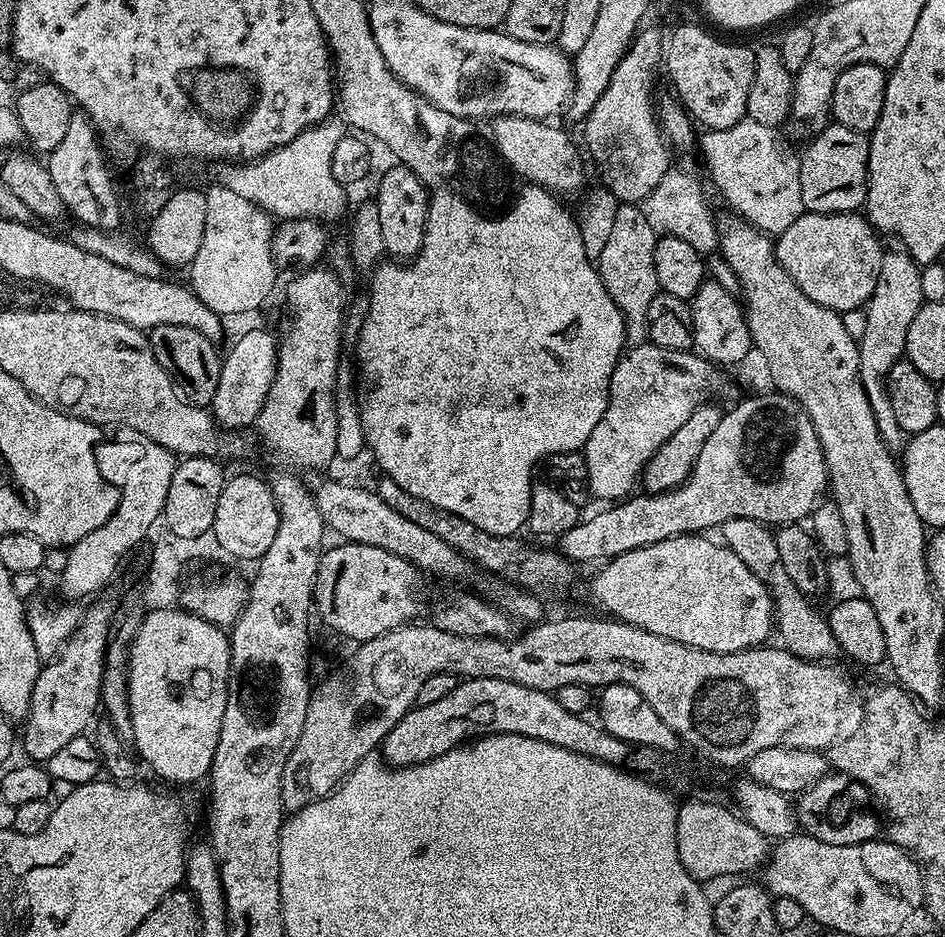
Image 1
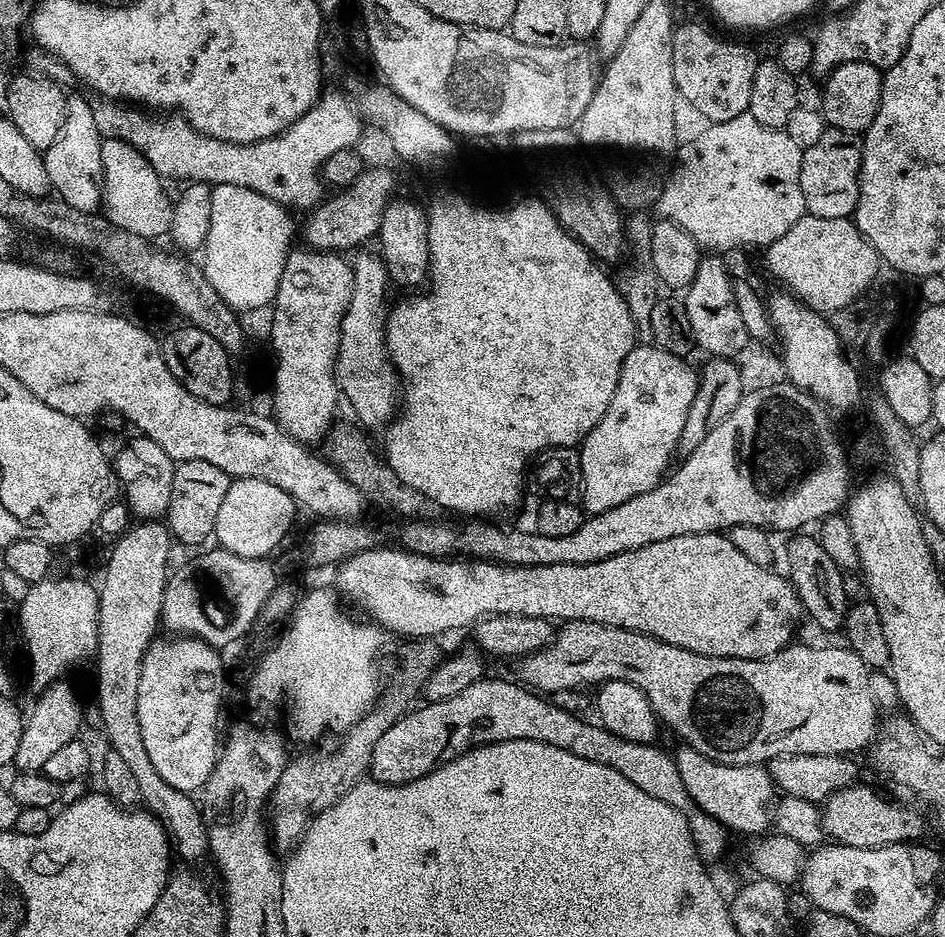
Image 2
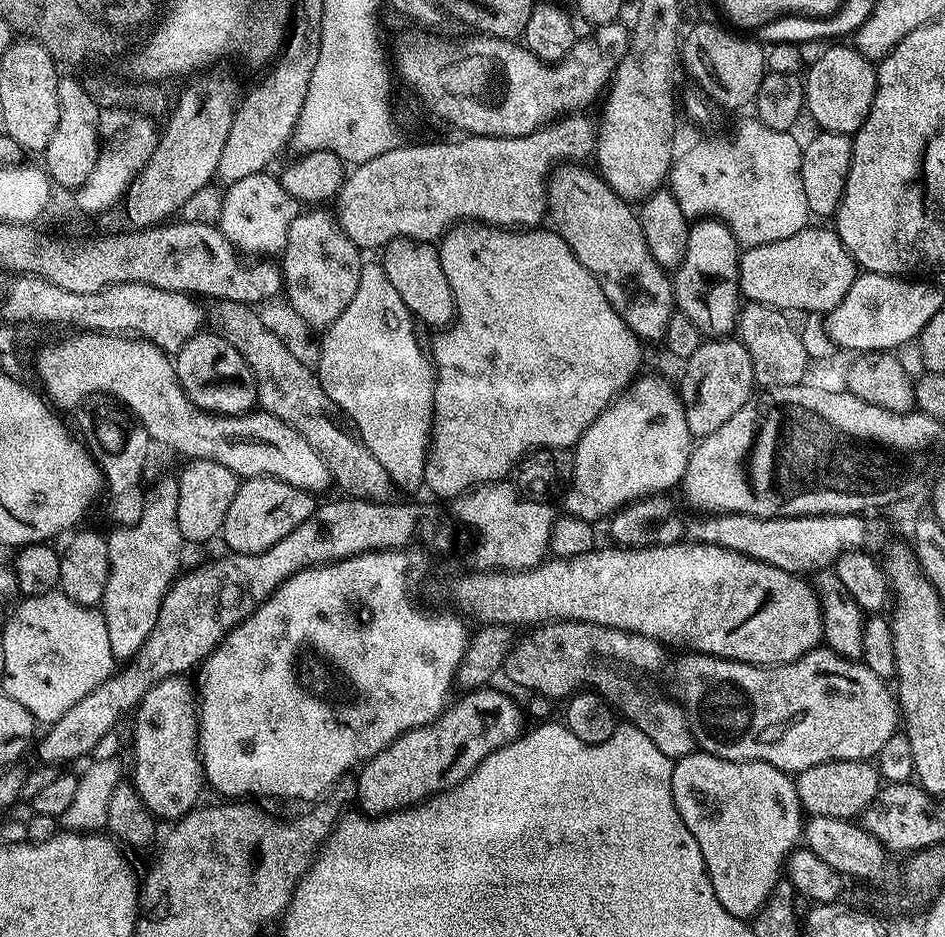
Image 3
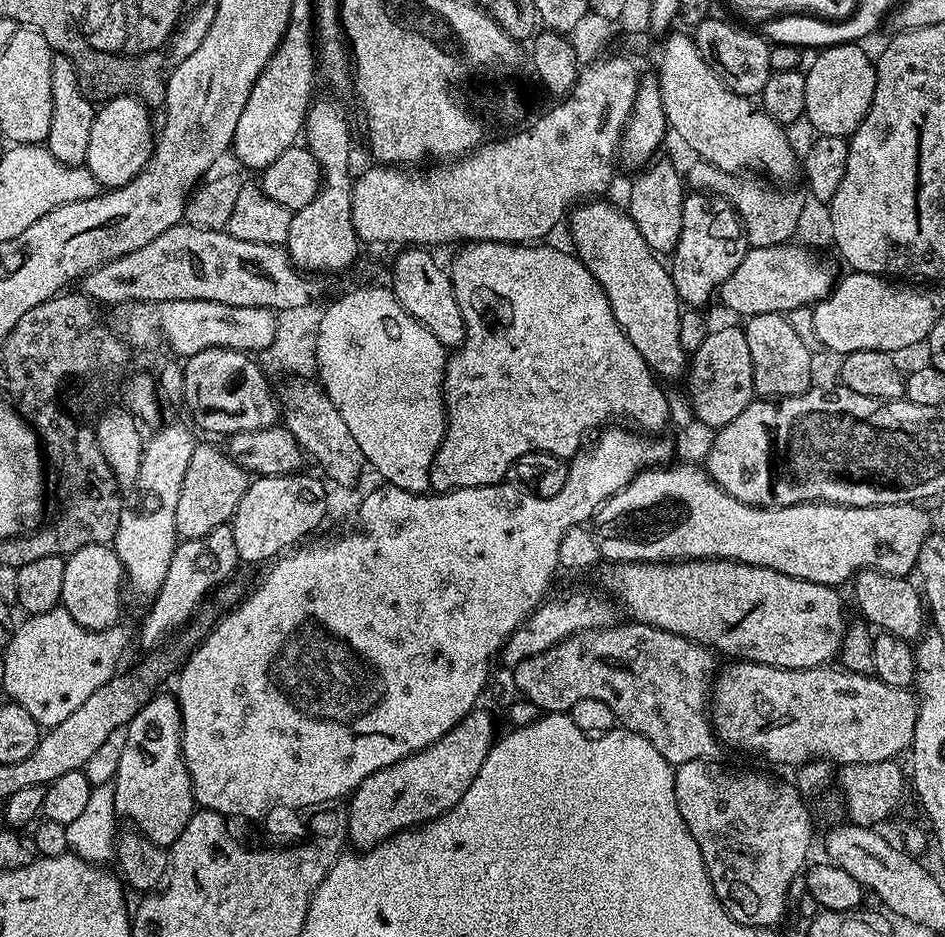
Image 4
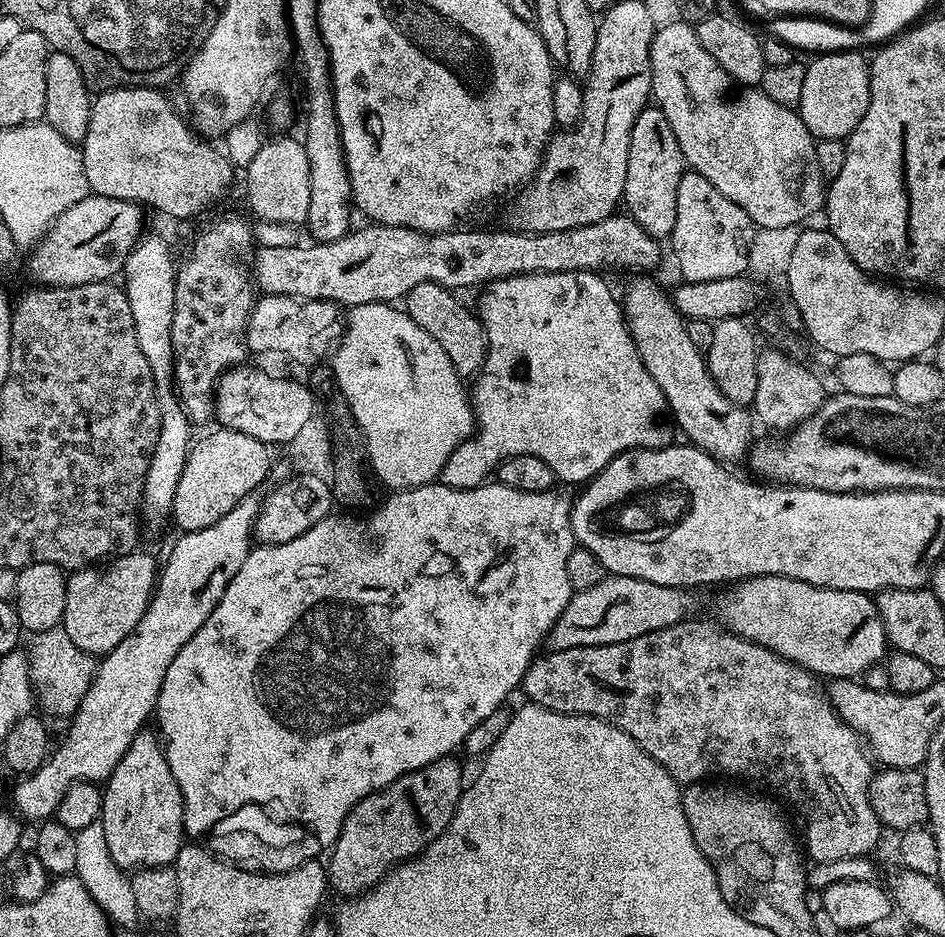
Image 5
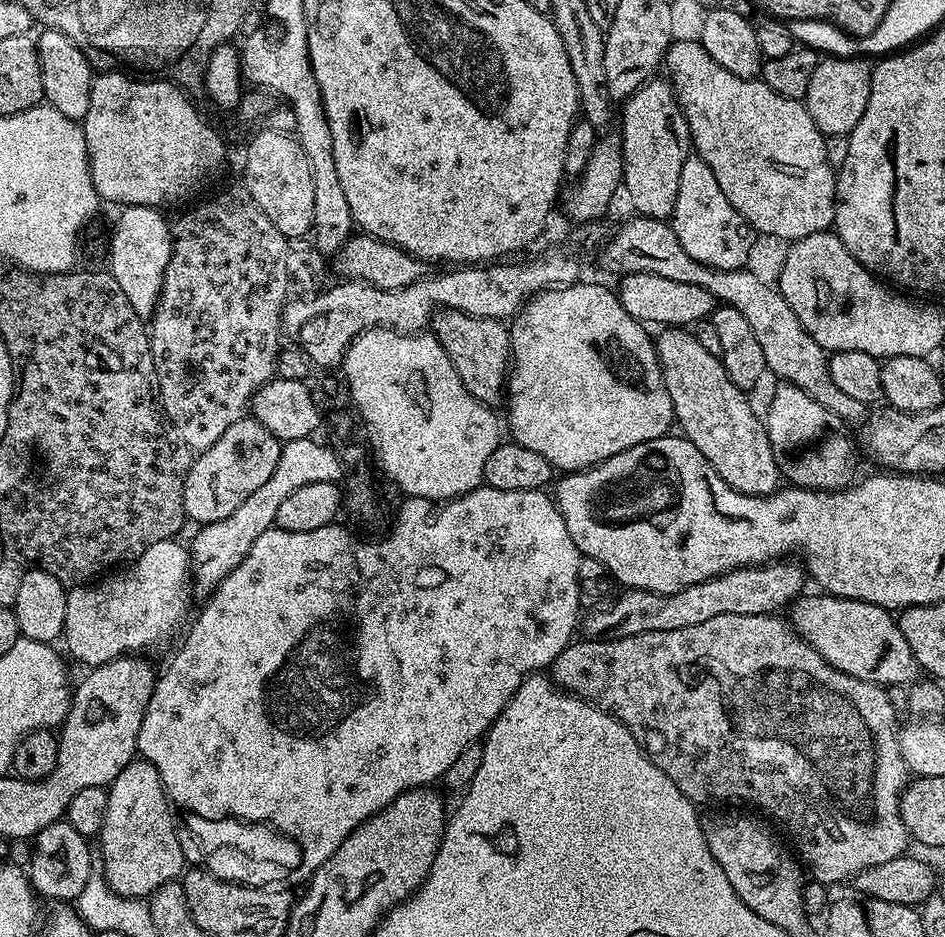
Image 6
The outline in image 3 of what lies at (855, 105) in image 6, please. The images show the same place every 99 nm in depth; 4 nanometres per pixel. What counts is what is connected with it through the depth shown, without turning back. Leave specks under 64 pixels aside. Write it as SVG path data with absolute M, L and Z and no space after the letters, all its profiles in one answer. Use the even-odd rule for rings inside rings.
M836 42L828 48L816 61L807 69L808 76L803 77L804 82L804 103L806 111L814 116L820 130L826 132L837 132L843 136L852 136L866 122L870 114L870 106L874 102L876 93L876 70L877 65L866 59L854 46L848 48L844 42Z

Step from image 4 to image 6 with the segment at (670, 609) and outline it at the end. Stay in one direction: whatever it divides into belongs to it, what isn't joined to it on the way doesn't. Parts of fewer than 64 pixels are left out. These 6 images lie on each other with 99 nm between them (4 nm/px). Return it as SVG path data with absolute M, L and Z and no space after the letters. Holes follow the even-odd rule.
M801 595L791 605L790 623L809 646L830 662L830 666L842 670L842 674L881 686L907 686L917 679L918 665L914 654L906 643L897 617L889 609L861 600L819 595Z

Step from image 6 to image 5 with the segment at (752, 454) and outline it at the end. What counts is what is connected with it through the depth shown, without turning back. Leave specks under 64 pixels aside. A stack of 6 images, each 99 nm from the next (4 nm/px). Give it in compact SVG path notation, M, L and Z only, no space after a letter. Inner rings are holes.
M640 274L637 280L632 280L622 292L622 307L624 309L624 318L628 321L628 329L636 343L638 354L642 358L642 366L650 370L650 378L658 382L658 390L668 403L668 410L675 427L685 432L687 439L695 447L701 448L703 452L709 452L715 460L723 462L725 465L732 466L735 460L743 461L750 451L750 445L753 443L752 424L753 417L749 409L744 406L732 404L722 394L722 390L714 382L714 378L708 369L708 362L705 353L694 346L694 341L690 339L690 334L686 334L686 320L676 311L676 305L672 303L672 297L666 291L663 292L652 280L647 280L647 275Z

